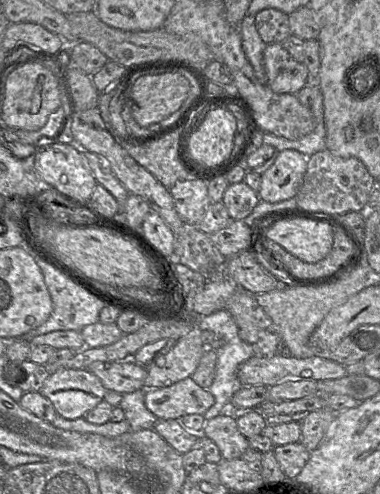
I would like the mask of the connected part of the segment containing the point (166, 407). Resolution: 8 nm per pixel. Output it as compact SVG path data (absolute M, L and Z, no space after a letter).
M187 377L168 387L146 389L145 405L157 419L179 419L189 414L201 414L210 409L214 396L209 390Z

